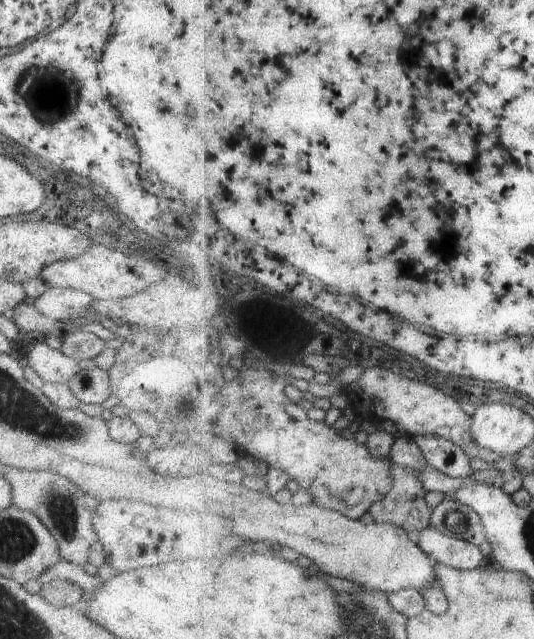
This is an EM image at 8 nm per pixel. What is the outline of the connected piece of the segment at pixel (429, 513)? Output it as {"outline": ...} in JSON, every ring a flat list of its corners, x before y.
{"outline":[[397,465,392,470,392,480,394,481,392,490,378,501,371,509,370,513,376,521,384,521,403,528,407,532,422,532,432,526,434,508,427,504,428,491,420,480,420,472,416,468]]}

